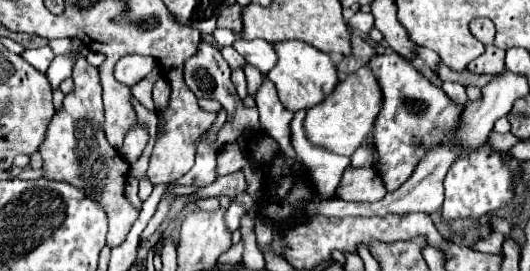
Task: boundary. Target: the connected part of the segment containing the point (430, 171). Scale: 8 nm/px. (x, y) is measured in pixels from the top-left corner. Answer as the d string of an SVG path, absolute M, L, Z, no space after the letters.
M441 145L433 151L427 153L427 157L417 165L413 177L395 193L387 193L381 201L377 203L347 203L341 199L333 199L329 203L321 203L317 209L327 215L327 217L347 217L347 215L379 215L385 217L389 213L397 213L397 215L409 215L409 213L437 213L443 205L443 179L449 171L449 167L453 165L455 157L459 155L457 149L449 149L449 145Z

